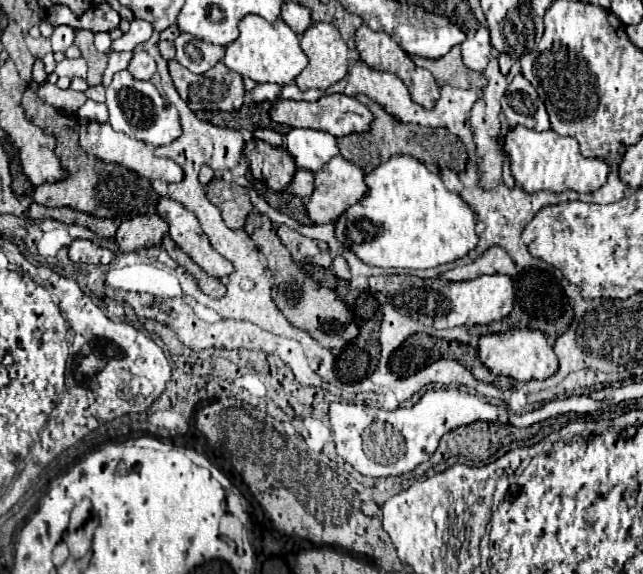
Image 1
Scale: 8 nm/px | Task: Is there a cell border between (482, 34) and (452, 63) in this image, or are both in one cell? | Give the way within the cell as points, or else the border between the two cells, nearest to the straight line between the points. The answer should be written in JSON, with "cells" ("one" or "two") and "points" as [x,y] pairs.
{"cells":"two","points":[[461,47],[461,55],[464,64],[466,64],[468,68],[471,68],[476,72],[484,73]]}

